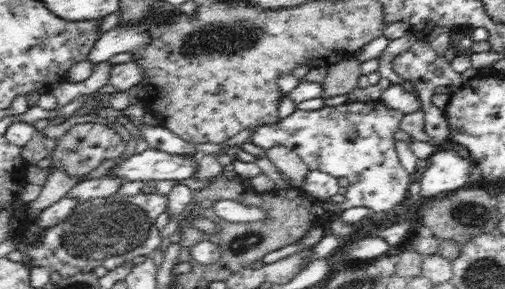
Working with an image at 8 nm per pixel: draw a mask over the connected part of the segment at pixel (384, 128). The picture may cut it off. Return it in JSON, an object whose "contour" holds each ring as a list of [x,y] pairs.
{"contour":[[[367,101],[367,102],[344,102],[343,104],[336,105],[336,106],[327,106],[325,105],[322,109],[317,109],[316,111],[304,111],[304,110],[296,110],[294,113],[288,115],[288,117],[282,118],[279,120],[278,123],[274,125],[262,125],[262,126],[254,126],[251,129],[250,136],[247,138],[248,143],[252,143],[252,145],[257,145],[262,149],[268,151],[273,145],[283,145],[286,146],[288,149],[295,152],[295,154],[300,158],[307,165],[308,170],[318,170],[324,173],[328,173],[333,175],[336,178],[339,177],[346,177],[349,181],[348,191],[346,192],[346,201],[342,204],[333,203],[332,205],[328,205],[327,203],[318,204],[317,209],[318,212],[320,211],[331,211],[335,212],[338,215],[341,211],[349,209],[351,207],[358,207],[359,205],[366,205],[366,207],[370,207],[373,212],[386,212],[391,213],[392,209],[402,203],[403,201],[407,200],[408,195],[408,187],[412,182],[412,174],[408,173],[408,171],[400,164],[398,160],[398,156],[396,156],[396,148],[394,148],[394,135],[395,131],[399,130],[399,123],[401,122],[402,114],[396,110],[389,108],[388,106],[382,104],[380,101]]]}

